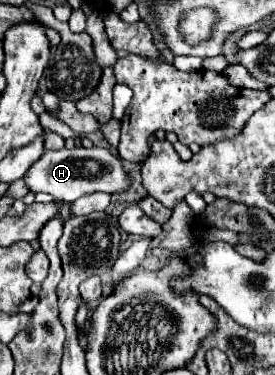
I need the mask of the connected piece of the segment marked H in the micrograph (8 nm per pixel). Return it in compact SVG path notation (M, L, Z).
M75 147L75 149L57 149L57 151L45 151L33 165L27 175L23 175L25 185L29 187L31 193L49 193L57 201L69 201L73 203L81 195L103 191L103 193L117 193L127 189L127 171L121 165L121 159L101 147L85 149L85 147Z

